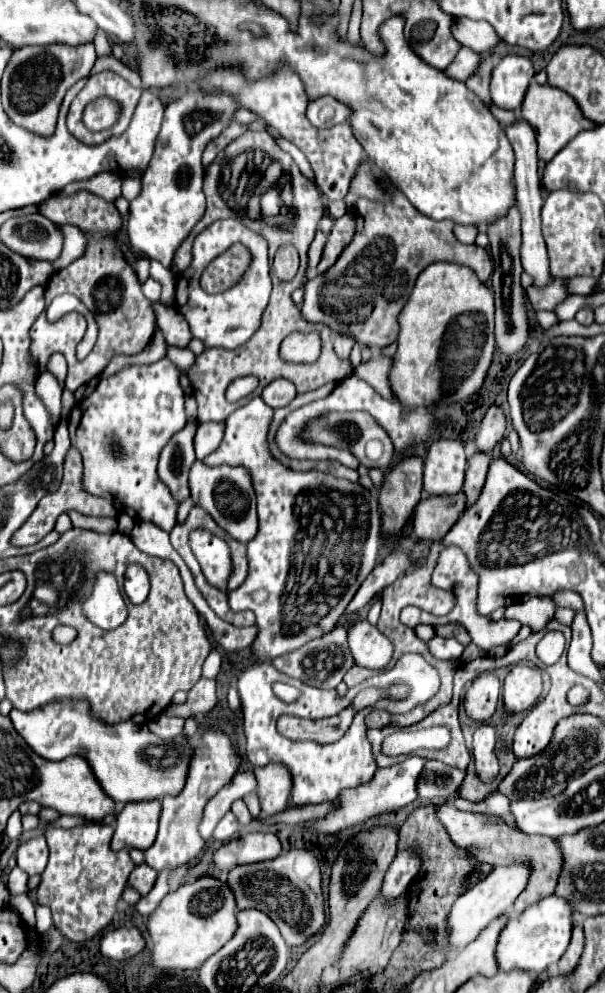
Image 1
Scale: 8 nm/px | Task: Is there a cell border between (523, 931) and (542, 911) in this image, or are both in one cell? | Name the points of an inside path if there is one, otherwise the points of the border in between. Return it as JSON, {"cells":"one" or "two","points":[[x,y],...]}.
{"cells":"one","points":[[537,921]]}

